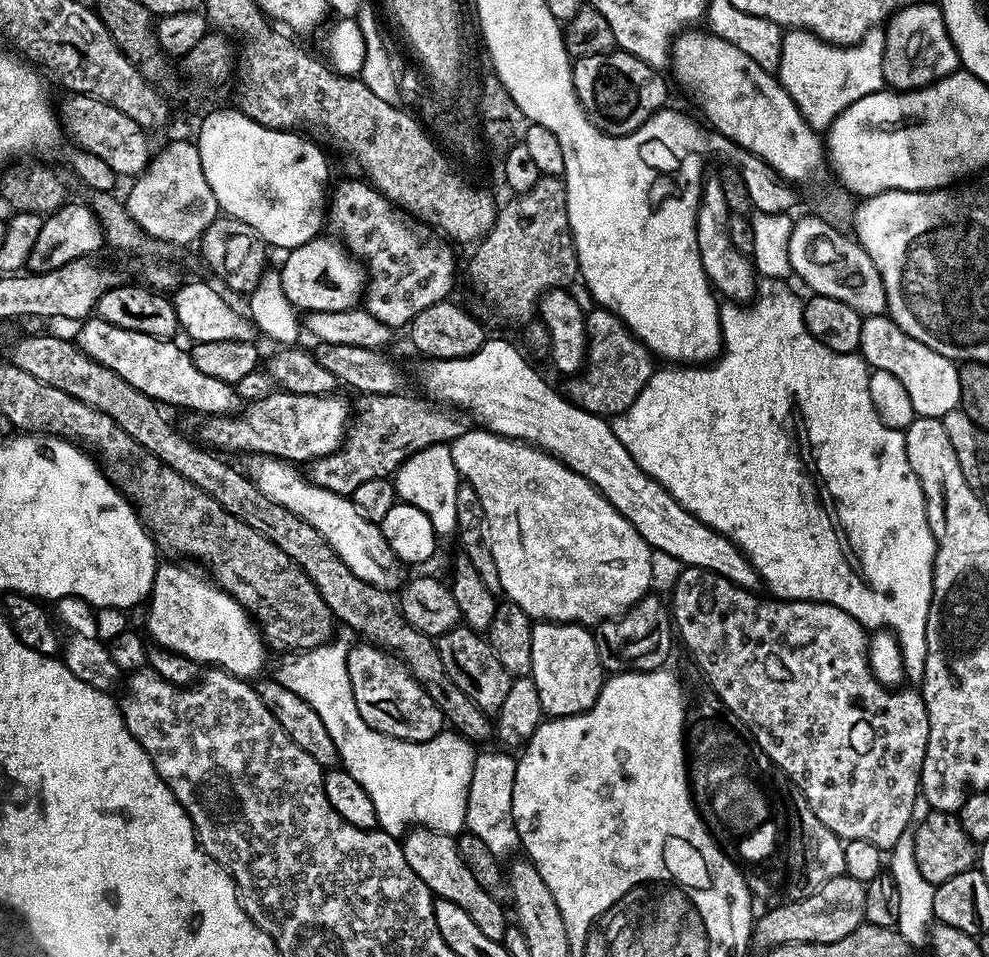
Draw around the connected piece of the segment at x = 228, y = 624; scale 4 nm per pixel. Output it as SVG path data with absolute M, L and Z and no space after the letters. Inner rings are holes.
M184 562L168 563L172 564L157 563L152 594L146 601L151 643L201 666L223 668L241 678L259 677L263 673L260 671L264 668L266 644L246 609L203 571L195 572Z

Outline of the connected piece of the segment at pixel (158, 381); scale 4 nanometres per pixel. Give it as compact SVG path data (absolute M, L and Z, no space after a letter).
M88 318L83 321L80 333L74 336L75 343L94 362L114 370L134 390L142 390L151 400L161 405L173 404L176 408L189 408L192 412L204 412L209 416L231 416L242 408L240 395L235 387L226 382L218 382L218 378L210 378L194 366L191 355L184 352L172 340L159 340L156 336L142 334L134 330L122 330L122 326L114 326L99 318Z

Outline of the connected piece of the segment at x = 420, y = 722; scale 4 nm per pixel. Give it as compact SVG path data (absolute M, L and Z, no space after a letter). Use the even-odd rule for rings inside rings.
M360 642L357 648L356 645L349 647L348 673L358 714L362 714L362 718L374 730L414 743L426 742L445 731L446 721L442 710L438 710L434 698L422 690L420 683L395 654L374 644Z

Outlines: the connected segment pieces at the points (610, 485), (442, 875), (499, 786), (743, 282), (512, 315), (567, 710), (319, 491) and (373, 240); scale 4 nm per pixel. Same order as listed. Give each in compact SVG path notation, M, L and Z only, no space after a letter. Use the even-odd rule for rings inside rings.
M488 338L473 356L450 358L449 360L425 359L424 365L420 368L420 384L424 387L423 395L457 410L470 412L477 425L483 426L487 431L495 432L497 436L506 436L509 440L522 440L525 444L535 444L537 448L543 448L551 456L562 461L567 468L589 480L616 507L618 514L622 514L626 522L635 526L648 547L657 553L665 552L666 555L681 560L681 565L689 568L710 570L726 578L732 584L738 585L739 588L756 590L761 587L760 575L744 557L737 544L727 540L718 530L706 526L706 522L694 518L690 510L681 506L658 481L650 478L650 474L642 470L642 466L634 462L634 458L630 458L630 450L626 450L626 446L618 442L611 423L605 417L595 416L582 410L577 404L572 403L567 395L560 393L559 396L532 369L531 362L533 361L524 360L525 353L519 347L517 348L508 340Z
M416 826L403 837L402 847L406 862L410 862L410 870L414 870L414 874L418 874L422 882L426 882L433 897L454 902L454 906L470 914L474 926L478 926L478 930L482 930L486 938L503 941L510 926L509 913L508 916L504 913L505 905L501 901L490 898L490 894L486 894L486 890L478 886L474 874L470 874L466 862L462 862L462 854L451 835Z
M479 751L474 757L472 780L467 794L467 831L481 838L482 842L490 847L491 852L499 856L506 855L506 852L519 845L512 812L516 761L514 756L502 752Z
M718 178L705 179L704 189L700 195L698 214L696 215L698 254L702 258L702 266L706 270L713 289L725 301L748 302L756 294L758 273L752 267L749 253L739 252L734 246L734 242L730 242L728 223L732 215L733 212L730 210L730 206L726 206L722 182Z
M540 176L538 182L534 182L534 186L530 190L513 195L512 201L508 205L501 207L496 214L496 224L490 231L483 236L483 238L475 245L476 253L472 256L472 280L478 287L484 291L484 296L490 303L496 307L496 312L500 316L505 316L512 324L517 326L523 325L525 322L533 319L537 315L538 305L540 303L540 297L548 293L552 288L567 289L568 283L573 279L577 279L580 271L580 263L578 262L578 254L576 253L576 243L572 237L572 231L570 230L570 218L568 217L568 211L566 210L566 186L563 179L560 176Z
M536 622L532 626L532 637L534 658L531 677L538 690L542 712L553 717L573 716L590 710L606 679L592 632L583 624Z
M252 454L247 457L247 460L248 477L256 483L258 490L262 490L262 494L266 494L270 502L278 502L286 506L290 514L298 514L302 522L310 522L310 526L314 526L314 530L318 530L318 534L322 534L322 538L330 542L334 554L338 554L338 558L342 558L342 562L354 574L376 587L387 590L396 590L401 587L405 579L405 569L394 554L394 550L390 550L379 523L366 519L352 504L349 497L339 496L337 492L318 486L313 480L309 480L301 469L299 472L296 469L299 467L295 463L279 460L276 456Z
M344 180L331 189L330 228L332 224L340 243L366 269L364 309L374 314L378 322L386 322L388 328L403 329L426 306L449 299L448 291L456 280L456 260L447 243L420 236L397 205L371 183L360 180Z

